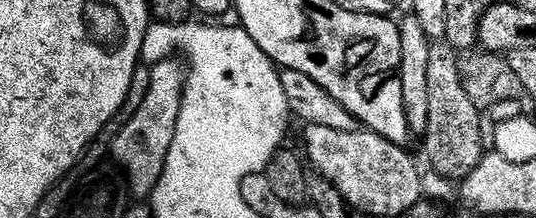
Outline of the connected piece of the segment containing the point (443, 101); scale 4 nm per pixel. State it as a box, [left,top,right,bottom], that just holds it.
[425,63,485,175]

